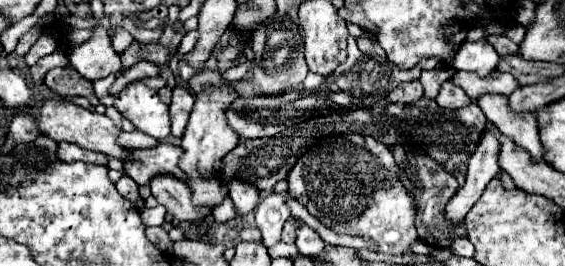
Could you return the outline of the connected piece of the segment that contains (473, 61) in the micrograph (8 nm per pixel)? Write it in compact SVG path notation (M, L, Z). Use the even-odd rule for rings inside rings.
M463 41L455 53L451 67L455 71L469 71L469 73L477 73L481 77L487 77L497 69L499 59L501 57L493 49L491 43L487 43L487 41L477 41L477 43Z

